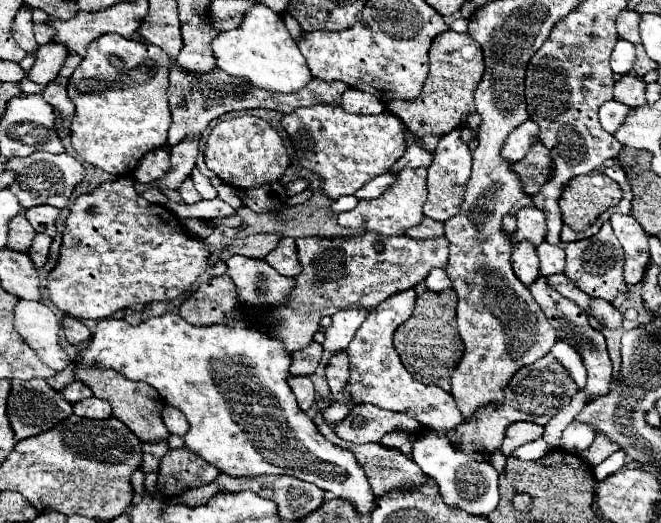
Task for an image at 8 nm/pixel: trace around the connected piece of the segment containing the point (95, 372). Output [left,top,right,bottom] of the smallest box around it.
[75,366,169,442]

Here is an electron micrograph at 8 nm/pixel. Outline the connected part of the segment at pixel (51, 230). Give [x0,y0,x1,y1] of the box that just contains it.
[25,206,59,238]

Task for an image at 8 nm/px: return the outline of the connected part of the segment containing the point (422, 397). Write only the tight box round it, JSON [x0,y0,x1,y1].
[347,290,463,432]

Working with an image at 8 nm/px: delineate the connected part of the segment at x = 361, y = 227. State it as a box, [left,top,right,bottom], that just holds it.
[339,168,427,238]

